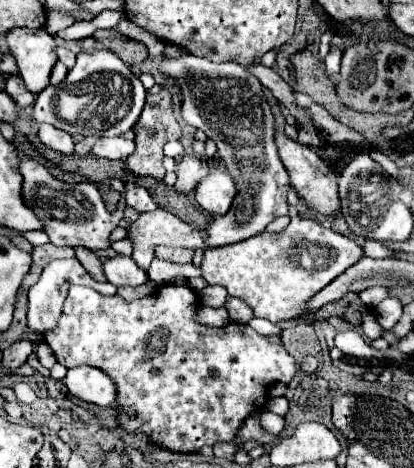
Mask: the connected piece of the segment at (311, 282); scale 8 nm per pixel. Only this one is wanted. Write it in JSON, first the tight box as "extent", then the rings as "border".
{"extent":[200,217,363,323],"border":[[[295,217],[279,233],[265,231],[229,247],[204,250],[204,259],[200,268],[202,277],[209,285],[221,285],[229,291],[231,297],[243,299],[249,307],[253,307],[255,317],[269,319],[271,323],[279,323],[283,319],[293,319],[305,313],[305,303],[309,303],[309,299],[313,299],[317,291],[327,287],[337,275],[341,275],[341,271],[355,265],[361,257],[363,257],[363,251],[359,243],[347,239],[341,233],[335,233],[323,223]]]}

